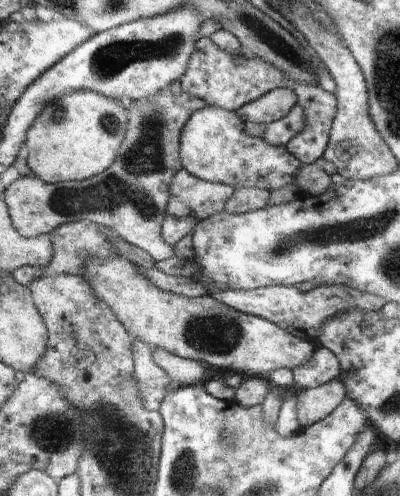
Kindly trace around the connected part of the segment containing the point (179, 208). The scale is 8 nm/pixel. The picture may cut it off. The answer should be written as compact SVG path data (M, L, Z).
M180 169L174 174L170 184L166 215L174 218L193 215L201 220L209 218L224 210L234 190L228 184L199 180L186 170Z

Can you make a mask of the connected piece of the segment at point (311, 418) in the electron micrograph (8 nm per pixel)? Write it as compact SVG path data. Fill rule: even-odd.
M337 379L317 388L298 389L296 397L296 418L300 429L304 429L331 414L346 398L346 390L344 384Z

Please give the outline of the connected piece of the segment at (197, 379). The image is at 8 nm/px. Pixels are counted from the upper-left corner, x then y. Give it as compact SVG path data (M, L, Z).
M155 348L154 360L160 366L160 370L164 374L168 374L170 382L176 382L178 386L192 386L192 384L204 382L204 366L194 360L184 359L176 354L171 354L168 350L164 350L164 348Z

